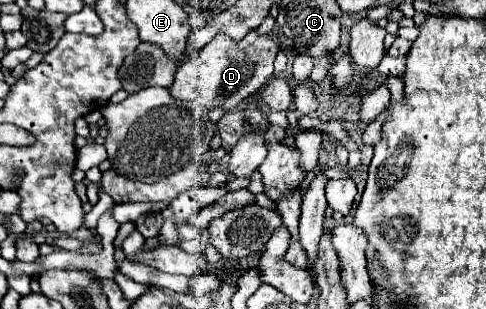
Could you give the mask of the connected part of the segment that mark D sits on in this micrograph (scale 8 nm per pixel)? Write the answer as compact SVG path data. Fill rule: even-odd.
M250 31L250 35L246 35L238 43L226 39L226 35L216 35L190 61L178 67L174 83L170 87L170 95L180 101L196 101L206 109L236 109L244 99L256 95L272 77L278 51L278 41L272 37L272 33L258 35L258 31Z

